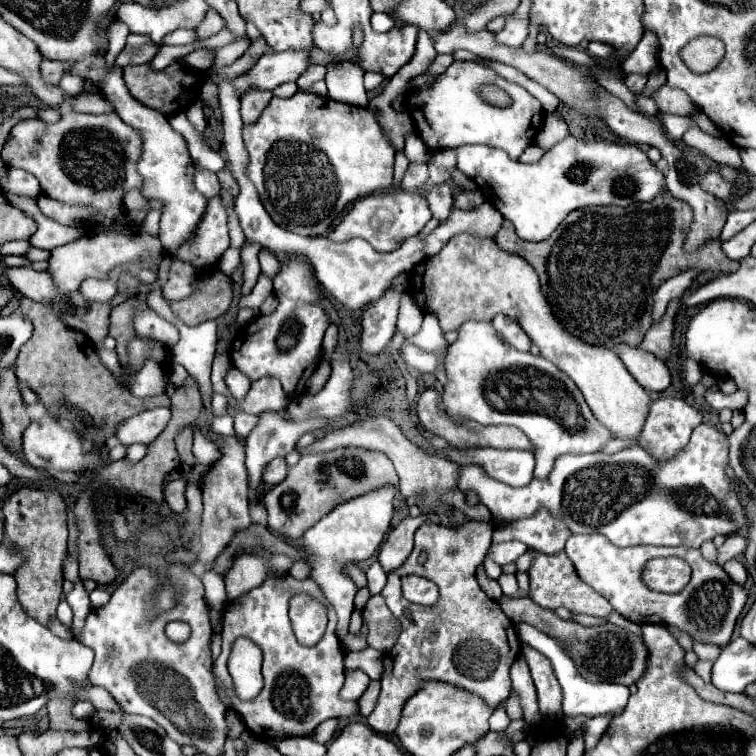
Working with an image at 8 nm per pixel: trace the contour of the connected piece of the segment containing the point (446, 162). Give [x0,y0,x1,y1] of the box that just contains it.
[428,150,456,186]

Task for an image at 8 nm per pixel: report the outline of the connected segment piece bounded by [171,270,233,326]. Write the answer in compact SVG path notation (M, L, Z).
M215 270L203 276L199 282L199 292L195 292L195 296L171 304L171 308L175 316L181 318L187 326L197 326L203 320L225 314L231 300L231 280L223 272Z

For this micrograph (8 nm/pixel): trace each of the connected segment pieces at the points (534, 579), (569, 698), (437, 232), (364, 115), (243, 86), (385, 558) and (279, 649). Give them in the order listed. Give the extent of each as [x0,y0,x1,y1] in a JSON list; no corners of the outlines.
[[529,552,613,618],[517,624,630,718],[427,202,503,256],[243,90,395,236],[233,50,311,94],[379,514,431,574],[213,572,359,740]]

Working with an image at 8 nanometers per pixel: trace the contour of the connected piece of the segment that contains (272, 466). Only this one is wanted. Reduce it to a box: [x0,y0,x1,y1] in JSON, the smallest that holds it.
[263,458,287,486]

